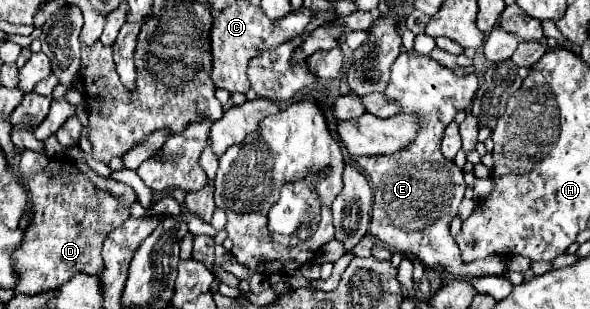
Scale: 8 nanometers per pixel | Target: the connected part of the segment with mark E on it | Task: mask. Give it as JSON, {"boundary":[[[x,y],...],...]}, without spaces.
{"boundary":[[[414,51],[410,53],[402,53],[394,65],[392,65],[392,73],[390,73],[390,81],[388,87],[384,91],[384,97],[388,101],[394,101],[396,105],[400,105],[402,113],[410,113],[416,115],[420,127],[418,133],[414,137],[412,143],[408,143],[404,149],[390,153],[390,155],[376,155],[376,157],[354,157],[352,161],[370,177],[370,185],[374,191],[374,211],[372,211],[372,221],[370,221],[370,235],[376,237],[380,243],[388,245],[394,251],[412,251],[424,265],[428,267],[436,267],[442,265],[444,273],[436,273],[442,279],[452,279],[452,277],[462,277],[462,279],[472,279],[472,277],[482,277],[482,275],[502,275],[506,271],[504,259],[500,255],[492,255],[486,257],[484,261],[472,261],[470,265],[462,263],[460,259],[460,249],[454,241],[454,237],[450,235],[450,221],[456,217],[458,213],[458,205],[464,199],[464,173],[462,169],[458,169],[454,165],[454,161],[446,159],[440,153],[440,139],[444,129],[454,121],[456,113],[460,109],[468,109],[472,105],[472,97],[478,89],[478,79],[476,75],[468,75],[468,77],[456,77],[452,73],[452,69],[432,61],[426,55],[418,55]]]}

